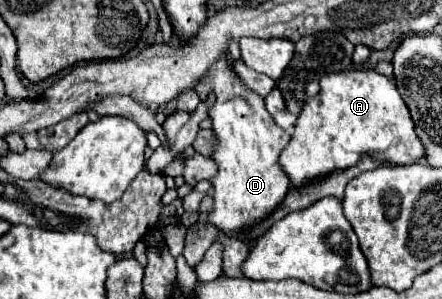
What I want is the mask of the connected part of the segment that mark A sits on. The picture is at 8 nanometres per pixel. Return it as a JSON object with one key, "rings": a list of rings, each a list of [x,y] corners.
{"rings":[[[355,69],[329,73],[321,77],[319,95],[305,101],[279,165],[291,185],[299,189],[333,171],[357,165],[365,155],[391,165],[409,165],[425,159],[425,147],[415,133],[405,101],[385,75]]]}

